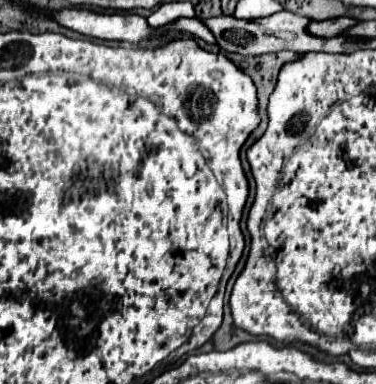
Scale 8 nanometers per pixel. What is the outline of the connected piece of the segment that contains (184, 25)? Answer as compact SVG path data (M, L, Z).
M178 19L176 23L166 25L166 29L180 29L180 31L186 31L192 37L198 37L198 39L202 39L206 43L216 43L214 35L210 33L210 29L200 19Z

